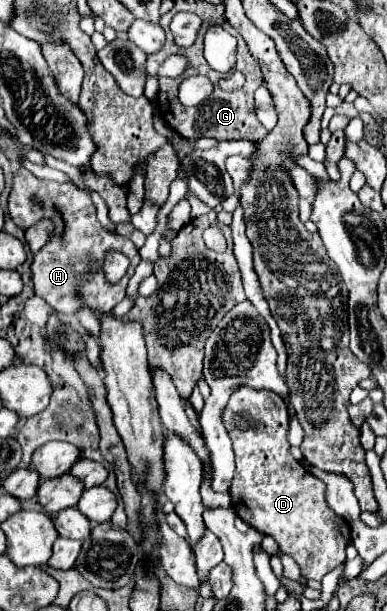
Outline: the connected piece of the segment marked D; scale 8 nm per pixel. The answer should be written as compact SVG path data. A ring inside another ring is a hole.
M241 386L229 398L223 414L225 428L233 440L237 470L231 484L235 512L249 526L273 536L279 548L293 556L307 580L317 580L345 562L349 526L335 516L325 502L325 484L305 470L289 452L287 404L271 390Z

